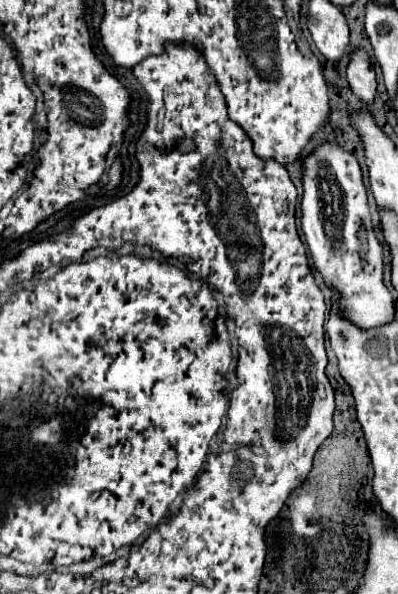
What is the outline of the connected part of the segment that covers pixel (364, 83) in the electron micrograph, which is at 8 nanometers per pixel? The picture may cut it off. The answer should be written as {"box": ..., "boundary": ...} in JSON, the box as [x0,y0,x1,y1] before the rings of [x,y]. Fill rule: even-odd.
{"box":[348,50,376,104],"boundary":[[[362,50],[350,54],[348,84],[350,84],[350,90],[354,92],[354,96],[360,102],[372,104],[376,100],[376,76],[374,76],[374,68],[372,68],[372,62],[370,62],[368,54],[362,52]]]}

